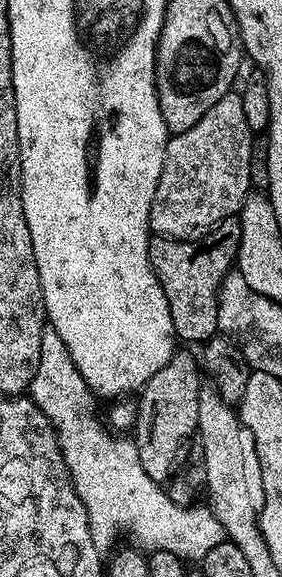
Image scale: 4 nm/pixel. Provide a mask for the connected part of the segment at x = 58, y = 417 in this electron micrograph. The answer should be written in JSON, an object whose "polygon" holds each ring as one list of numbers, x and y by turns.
{"polygon":[[49,325,40,337,40,365,36,365,36,377,30,382,28,398,54,426,70,480,80,501,84,501,92,541,99,553,109,552,121,535,127,535,131,539,127,540,143,552,167,551,187,561,201,561,226,539,225,529,216,521,209,506,176,505,172,497,168,497,165,486,144,473,133,438,117,439,113,430,102,428,101,421,94,416,95,396,84,377,80,377,80,369,76,369,68,345,60,341,60,333]]}

